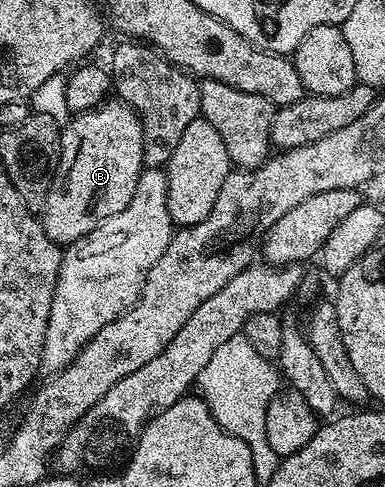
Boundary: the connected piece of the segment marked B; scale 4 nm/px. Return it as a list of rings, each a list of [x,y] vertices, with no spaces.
[[[112,98],[91,108],[89,112],[73,115],[63,125],[60,133],[60,150],[54,164],[54,175],[46,188],[42,211],[38,219],[46,234],[53,242],[61,246],[73,244],[78,238],[90,234],[106,218],[114,218],[114,214],[122,214],[126,206],[130,206],[130,198],[134,198],[138,178],[144,171],[144,130],[140,115],[129,104]]]

